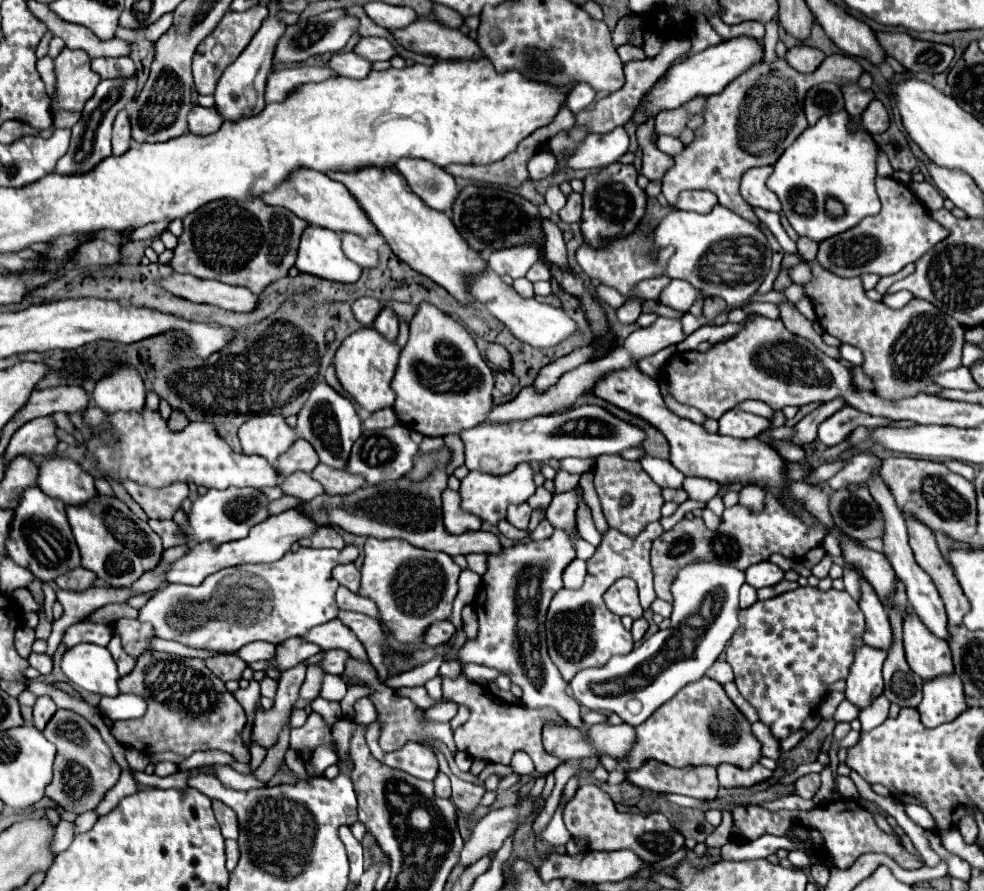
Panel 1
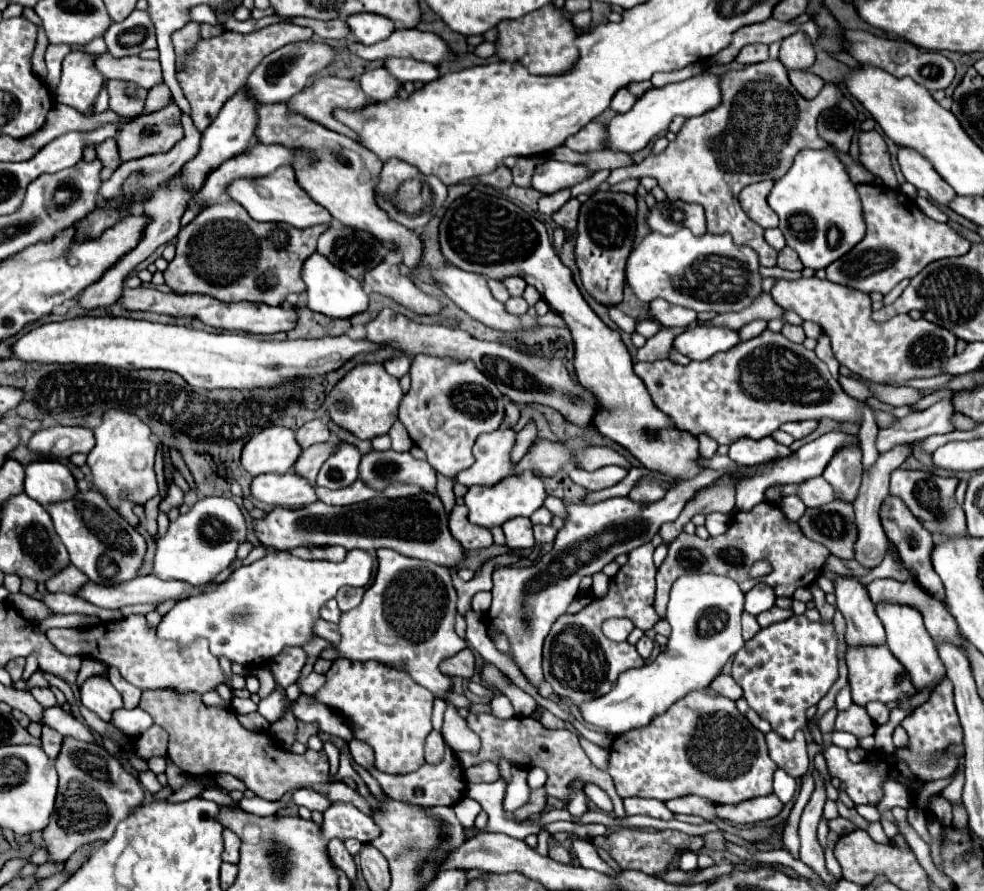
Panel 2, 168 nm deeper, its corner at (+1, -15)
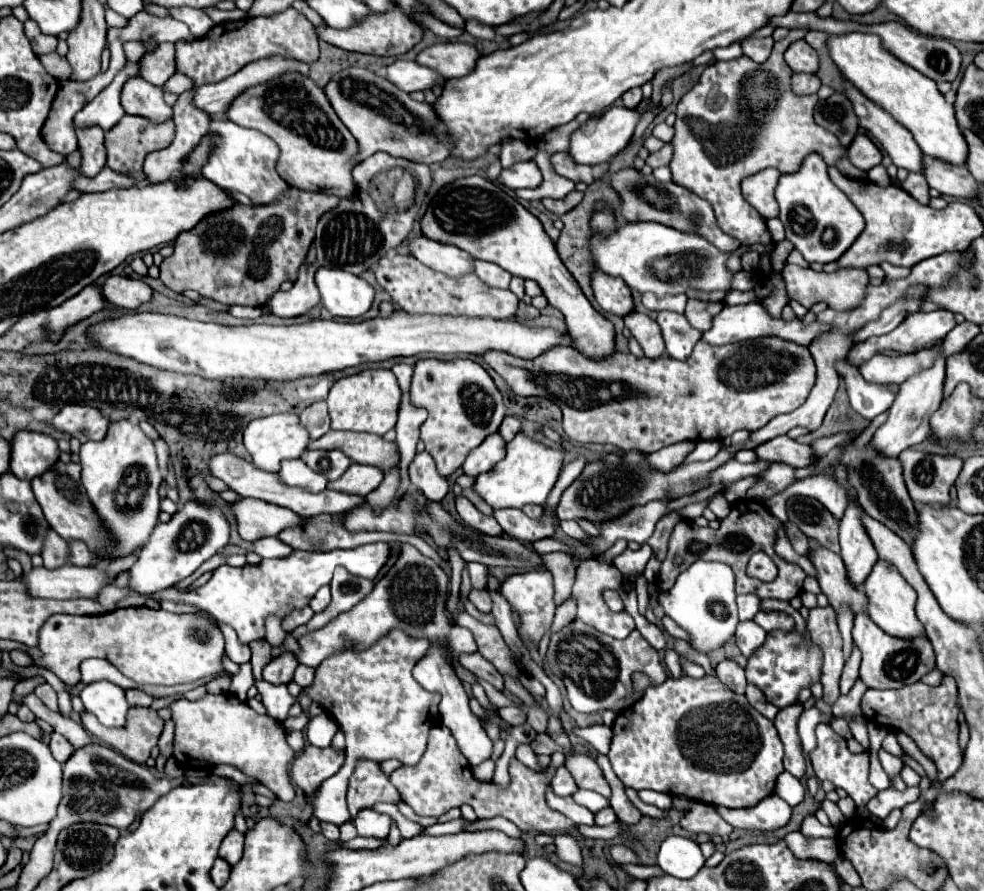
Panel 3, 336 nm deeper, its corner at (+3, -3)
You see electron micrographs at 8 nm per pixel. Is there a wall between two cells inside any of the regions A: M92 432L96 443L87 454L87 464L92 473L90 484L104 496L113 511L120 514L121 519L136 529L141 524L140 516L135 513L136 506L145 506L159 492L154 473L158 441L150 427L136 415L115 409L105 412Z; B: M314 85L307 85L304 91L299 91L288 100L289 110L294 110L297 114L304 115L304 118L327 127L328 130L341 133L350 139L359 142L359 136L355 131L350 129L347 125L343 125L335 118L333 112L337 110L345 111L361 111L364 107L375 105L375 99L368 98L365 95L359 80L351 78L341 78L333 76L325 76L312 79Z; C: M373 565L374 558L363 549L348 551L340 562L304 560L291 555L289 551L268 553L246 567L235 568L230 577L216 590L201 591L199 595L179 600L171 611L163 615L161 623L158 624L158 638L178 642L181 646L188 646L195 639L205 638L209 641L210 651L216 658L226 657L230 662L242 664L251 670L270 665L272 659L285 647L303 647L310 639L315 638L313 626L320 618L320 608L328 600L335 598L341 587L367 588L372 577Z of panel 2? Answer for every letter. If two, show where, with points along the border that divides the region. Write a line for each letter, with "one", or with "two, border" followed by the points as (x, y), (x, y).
A: one
B: one
C: one

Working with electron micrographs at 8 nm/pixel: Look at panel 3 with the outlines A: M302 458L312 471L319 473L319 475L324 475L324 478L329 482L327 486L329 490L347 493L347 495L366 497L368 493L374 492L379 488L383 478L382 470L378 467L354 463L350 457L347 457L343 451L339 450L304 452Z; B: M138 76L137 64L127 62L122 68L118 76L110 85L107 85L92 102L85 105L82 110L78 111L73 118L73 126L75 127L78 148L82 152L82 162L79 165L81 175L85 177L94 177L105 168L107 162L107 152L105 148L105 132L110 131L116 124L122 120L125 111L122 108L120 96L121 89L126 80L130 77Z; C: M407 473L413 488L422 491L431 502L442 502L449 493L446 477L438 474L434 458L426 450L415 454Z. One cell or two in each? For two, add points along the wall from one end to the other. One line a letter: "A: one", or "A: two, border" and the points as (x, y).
A: two, border (352, 462), (344, 472), (329, 482)
B: two, border (75, 130), (83, 126), (97, 125), (105, 131)
C: one

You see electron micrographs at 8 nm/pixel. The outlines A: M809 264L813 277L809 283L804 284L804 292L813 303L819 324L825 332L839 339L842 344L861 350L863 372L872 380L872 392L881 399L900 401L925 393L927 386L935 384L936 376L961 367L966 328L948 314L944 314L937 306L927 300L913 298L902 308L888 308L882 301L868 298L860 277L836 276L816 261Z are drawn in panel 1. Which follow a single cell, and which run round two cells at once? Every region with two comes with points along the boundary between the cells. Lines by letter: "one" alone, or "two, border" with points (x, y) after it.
A: one

